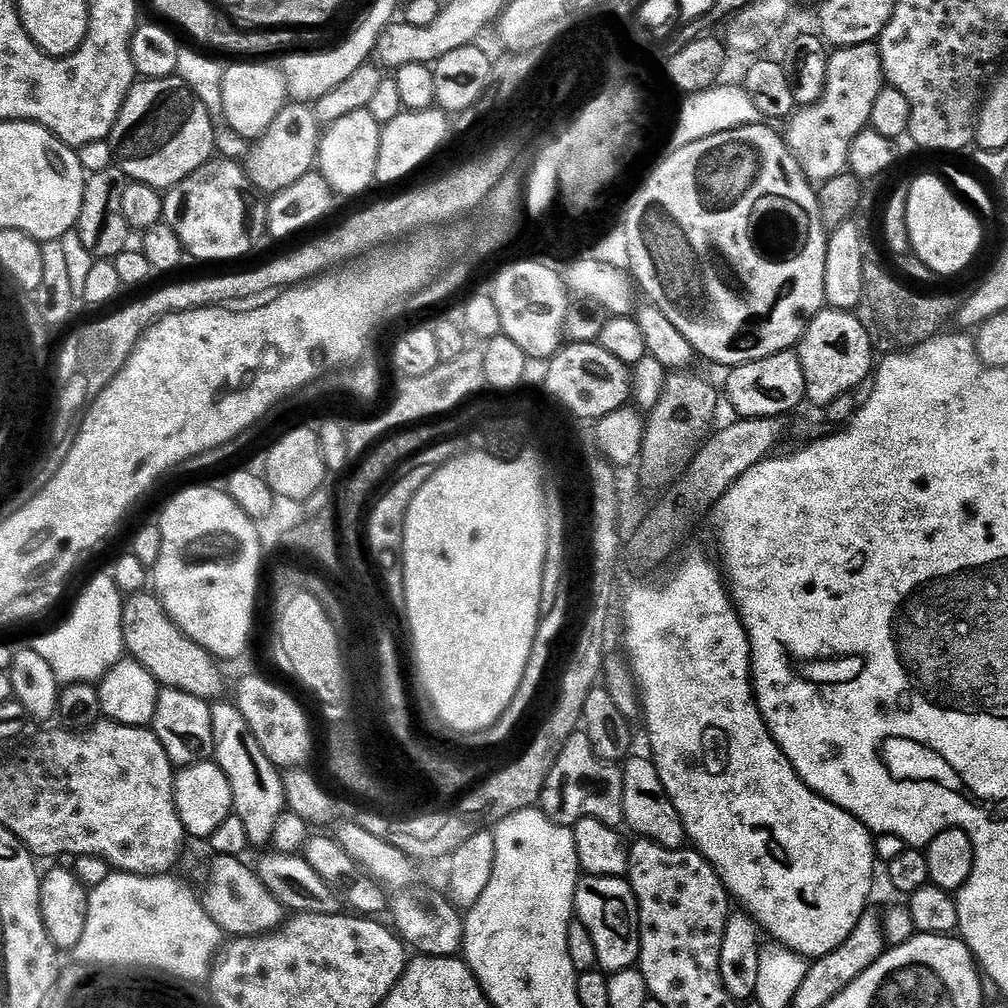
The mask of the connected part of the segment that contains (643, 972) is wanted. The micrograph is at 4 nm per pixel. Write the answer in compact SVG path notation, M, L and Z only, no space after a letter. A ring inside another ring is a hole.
M643 838L635 842L628 853L627 879L640 907L638 971L651 999L661 1003L666 1000L668 986L676 986L678 980L682 982L682 956L696 956L696 964L702 964L692 968L720 968L722 942L730 915L730 893L711 862L699 851L688 852L687 847L663 848ZM682 926L704 930L690 932L690 938L682 938Z

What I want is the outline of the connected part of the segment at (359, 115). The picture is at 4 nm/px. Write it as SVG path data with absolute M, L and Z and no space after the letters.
M367 110L350 112L338 122L327 125L320 137L318 168L324 173L333 193L344 196L360 196L371 184L377 183L376 163L380 153L380 129L382 124Z

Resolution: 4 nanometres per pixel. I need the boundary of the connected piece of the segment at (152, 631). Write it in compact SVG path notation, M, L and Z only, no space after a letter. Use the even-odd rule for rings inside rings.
M132 594L124 601L124 642L127 651L163 687L177 688L186 694L212 702L224 692L226 676L223 671L214 676L213 666L217 657L195 644L188 635L173 622L164 611L164 604L155 594ZM190 674L190 676L186 676ZM202 674L202 676L198 676Z

